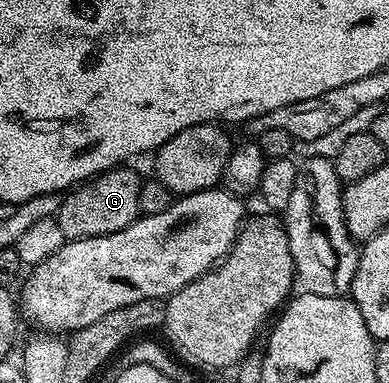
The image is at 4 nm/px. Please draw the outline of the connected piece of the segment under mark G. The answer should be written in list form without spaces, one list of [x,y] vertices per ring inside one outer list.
[[[131,166],[110,168],[99,176],[70,189],[59,201],[57,219],[61,226],[64,241],[84,240],[94,236],[104,236],[129,227],[139,219],[139,199],[141,198],[141,176]]]

